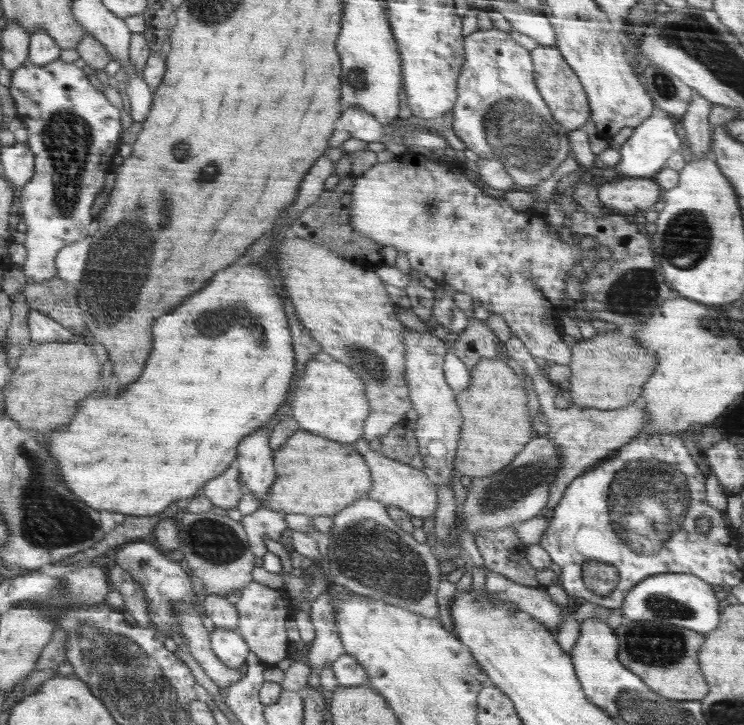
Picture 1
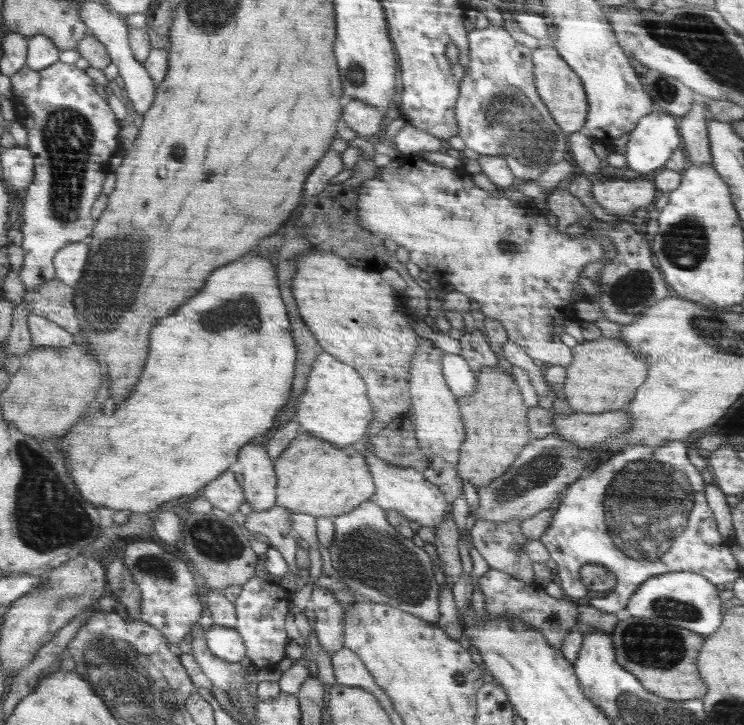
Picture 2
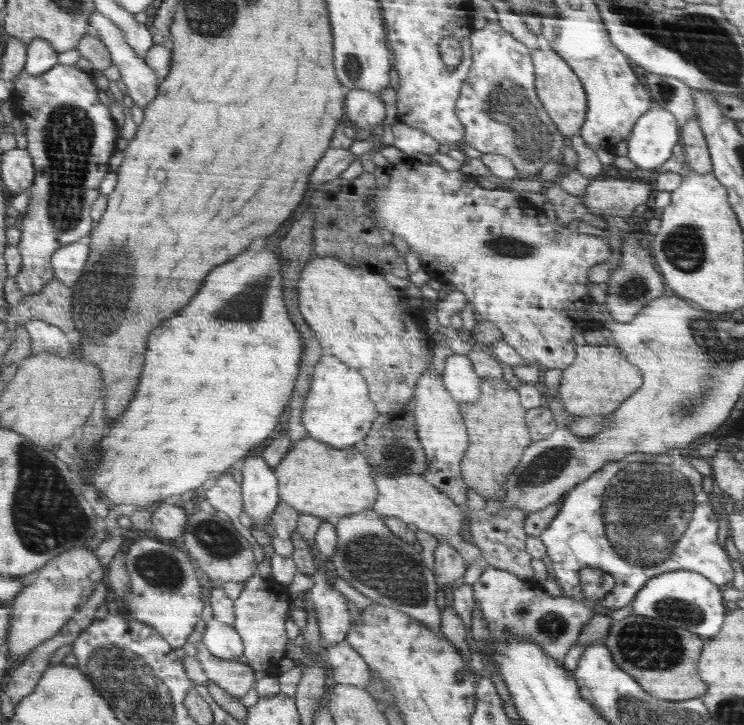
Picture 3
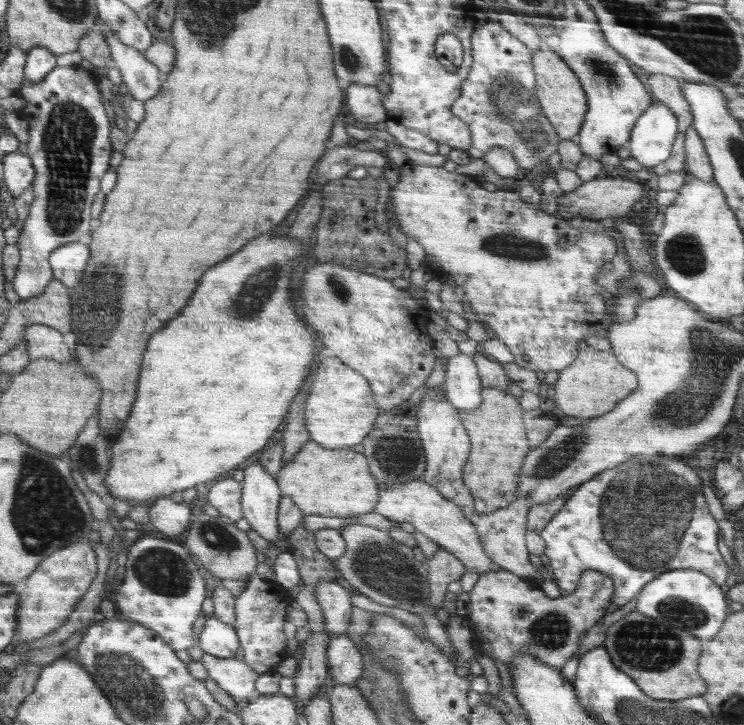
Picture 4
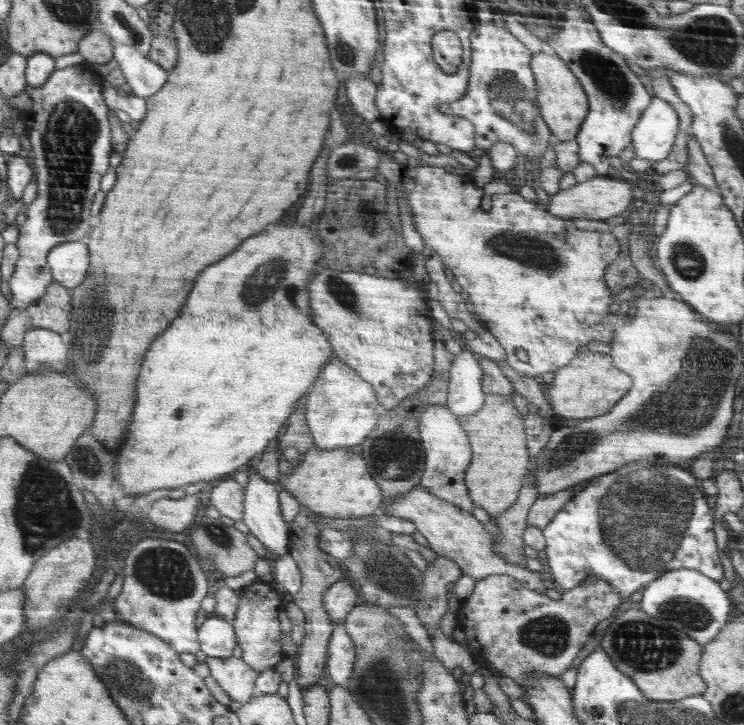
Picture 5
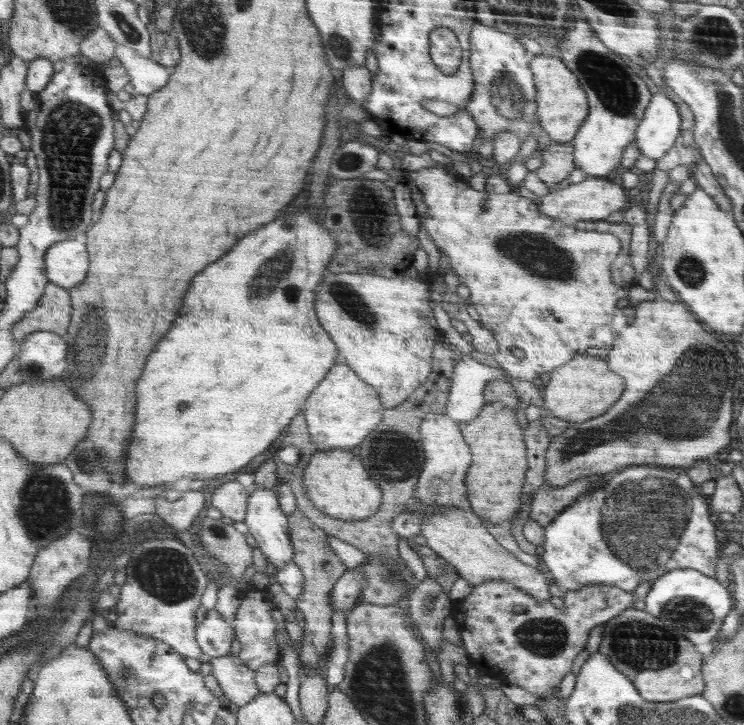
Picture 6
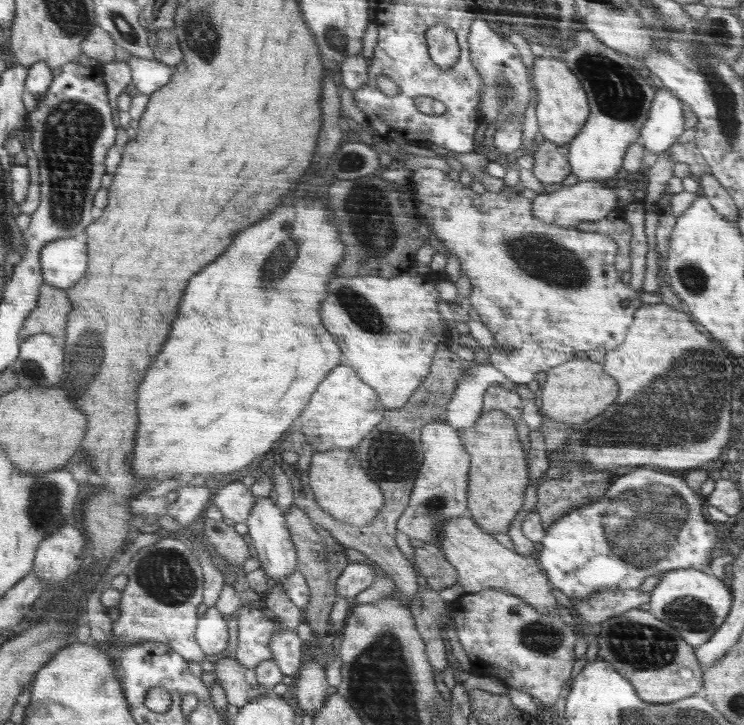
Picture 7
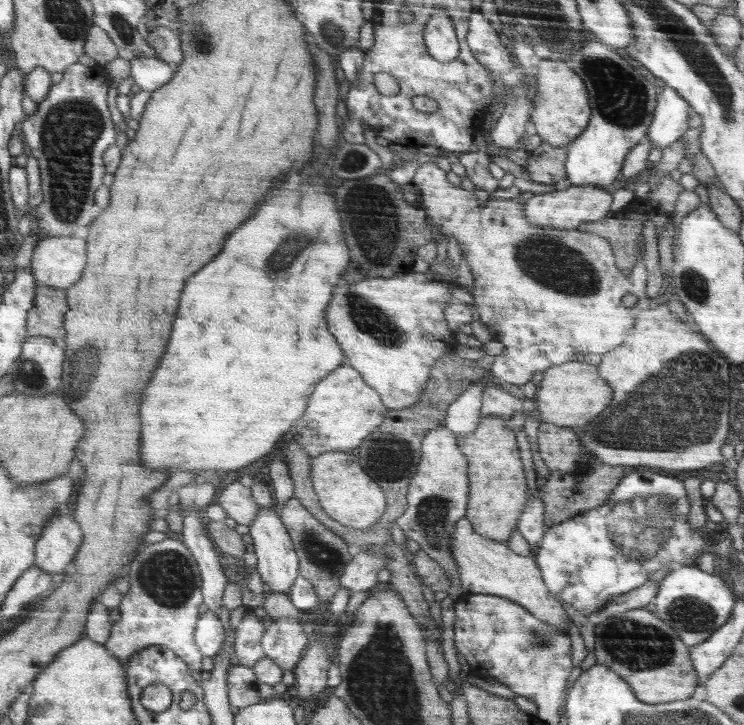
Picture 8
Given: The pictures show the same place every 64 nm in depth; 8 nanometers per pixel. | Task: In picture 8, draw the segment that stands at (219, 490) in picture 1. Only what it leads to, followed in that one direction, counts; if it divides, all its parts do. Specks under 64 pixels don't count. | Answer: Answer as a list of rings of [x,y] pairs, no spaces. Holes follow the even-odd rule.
[[[238,480],[229,483],[220,492],[216,502],[222,506],[231,523],[249,526],[251,520],[258,514],[260,507],[252,496],[252,489],[242,485]]]

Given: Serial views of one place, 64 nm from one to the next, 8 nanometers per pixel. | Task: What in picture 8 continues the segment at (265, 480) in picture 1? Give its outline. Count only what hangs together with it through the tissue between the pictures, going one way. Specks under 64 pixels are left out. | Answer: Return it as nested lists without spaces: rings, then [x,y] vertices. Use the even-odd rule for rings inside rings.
[[[270,507],[260,508],[249,524],[249,533],[258,559],[258,563],[254,566],[266,584],[266,593],[286,593],[289,596],[289,590],[295,584],[295,578],[298,577],[299,555],[287,527],[281,521],[280,514]]]

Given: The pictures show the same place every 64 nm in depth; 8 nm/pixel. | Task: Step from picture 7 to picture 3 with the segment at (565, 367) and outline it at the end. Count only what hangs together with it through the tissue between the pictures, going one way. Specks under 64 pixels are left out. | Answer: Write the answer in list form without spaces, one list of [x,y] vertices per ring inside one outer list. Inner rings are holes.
[[[585,344],[576,347],[576,360],[563,370],[560,383],[560,401],[564,408],[572,415],[592,416],[608,415],[622,405],[622,402],[630,398],[638,388],[642,386],[642,374],[640,369],[632,362],[626,362],[625,356],[616,346],[600,346]]]

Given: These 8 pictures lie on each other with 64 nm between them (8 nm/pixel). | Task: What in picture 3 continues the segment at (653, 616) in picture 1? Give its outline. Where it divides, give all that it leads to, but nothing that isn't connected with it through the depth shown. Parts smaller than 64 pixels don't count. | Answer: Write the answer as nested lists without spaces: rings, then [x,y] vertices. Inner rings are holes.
[[[676,570],[651,578],[636,594],[631,612],[684,630],[692,630],[692,634],[700,634],[702,638],[710,638],[722,628],[726,620],[724,601],[718,585],[711,579],[691,570]]]

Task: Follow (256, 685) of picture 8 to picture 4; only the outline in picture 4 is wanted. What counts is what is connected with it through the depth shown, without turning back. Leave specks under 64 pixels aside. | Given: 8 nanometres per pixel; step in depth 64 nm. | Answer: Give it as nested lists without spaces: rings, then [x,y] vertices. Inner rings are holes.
[[[204,653],[200,662],[208,671],[208,677],[218,683],[236,702],[249,700],[254,694],[255,682],[261,674],[248,667],[243,660],[217,658]]]

